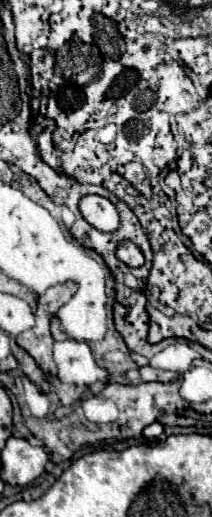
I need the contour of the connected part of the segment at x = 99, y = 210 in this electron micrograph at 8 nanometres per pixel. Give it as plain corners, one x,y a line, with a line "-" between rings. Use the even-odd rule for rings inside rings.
87,195
87,197
81,199
79,209
81,209
81,215
85,217
85,221
91,223
99,231
109,231
111,233
113,229
117,229
117,225
121,225
117,207
105,197

